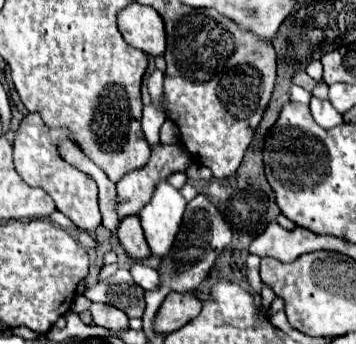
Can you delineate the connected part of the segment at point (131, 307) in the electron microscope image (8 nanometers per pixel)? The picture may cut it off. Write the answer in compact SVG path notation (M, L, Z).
M118 269L106 281L100 281L92 287L78 287L78 293L88 297L90 301L100 301L124 311L128 317L142 317L144 313L144 289L140 285L132 285L134 279L130 271Z

